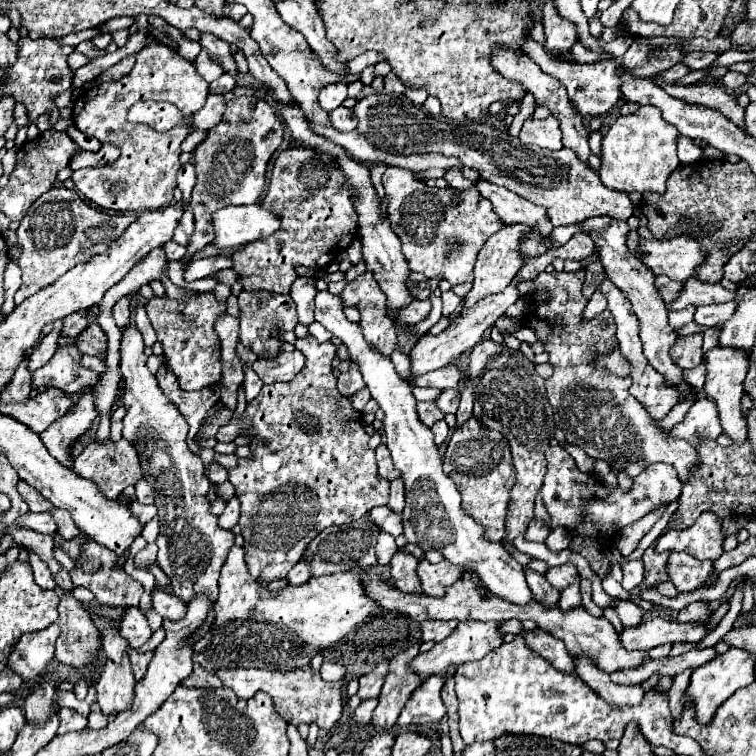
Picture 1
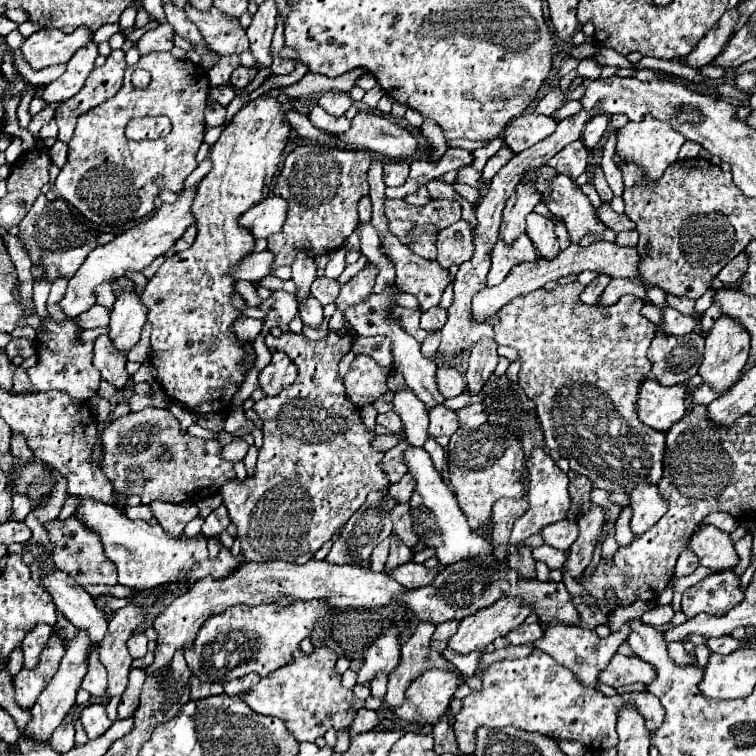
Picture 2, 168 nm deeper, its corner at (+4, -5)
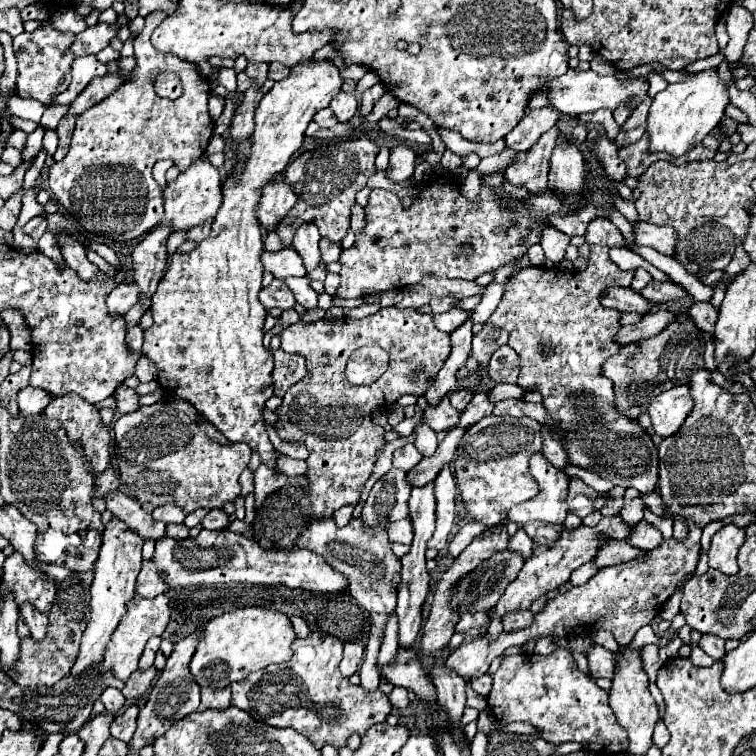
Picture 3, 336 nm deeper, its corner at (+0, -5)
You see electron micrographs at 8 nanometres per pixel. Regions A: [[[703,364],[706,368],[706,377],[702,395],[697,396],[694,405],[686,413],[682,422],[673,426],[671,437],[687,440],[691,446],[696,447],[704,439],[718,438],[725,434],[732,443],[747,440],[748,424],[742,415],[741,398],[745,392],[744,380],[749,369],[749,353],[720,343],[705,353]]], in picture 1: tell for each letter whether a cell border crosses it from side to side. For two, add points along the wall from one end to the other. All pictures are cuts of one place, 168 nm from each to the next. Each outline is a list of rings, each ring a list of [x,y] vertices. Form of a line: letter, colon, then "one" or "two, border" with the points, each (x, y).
A: two, border (702, 395), (705, 394), (714, 403), (723, 433)

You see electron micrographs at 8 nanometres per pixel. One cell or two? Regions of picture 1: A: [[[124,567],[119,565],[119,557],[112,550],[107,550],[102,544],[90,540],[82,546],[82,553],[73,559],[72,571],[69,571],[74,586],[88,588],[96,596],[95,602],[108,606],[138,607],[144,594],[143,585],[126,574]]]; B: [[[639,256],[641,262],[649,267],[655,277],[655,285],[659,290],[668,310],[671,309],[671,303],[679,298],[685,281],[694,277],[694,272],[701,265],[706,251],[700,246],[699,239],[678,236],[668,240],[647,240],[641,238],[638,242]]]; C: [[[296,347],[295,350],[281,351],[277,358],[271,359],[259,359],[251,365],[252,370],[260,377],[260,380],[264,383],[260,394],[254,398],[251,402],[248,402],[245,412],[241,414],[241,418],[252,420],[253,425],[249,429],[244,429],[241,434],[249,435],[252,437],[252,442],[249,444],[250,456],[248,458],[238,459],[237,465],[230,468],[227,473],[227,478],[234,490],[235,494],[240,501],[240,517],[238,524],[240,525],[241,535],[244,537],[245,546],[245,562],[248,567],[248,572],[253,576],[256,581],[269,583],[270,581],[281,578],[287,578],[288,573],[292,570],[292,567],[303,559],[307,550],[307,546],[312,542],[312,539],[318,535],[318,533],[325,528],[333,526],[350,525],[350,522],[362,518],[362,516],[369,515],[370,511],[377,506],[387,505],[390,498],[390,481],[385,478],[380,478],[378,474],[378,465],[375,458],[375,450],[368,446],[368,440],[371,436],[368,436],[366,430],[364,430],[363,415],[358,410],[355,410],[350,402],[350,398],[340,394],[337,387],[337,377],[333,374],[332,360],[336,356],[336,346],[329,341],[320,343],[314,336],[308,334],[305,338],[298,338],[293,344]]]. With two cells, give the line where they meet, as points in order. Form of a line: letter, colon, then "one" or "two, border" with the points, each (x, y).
A: one
B: two, border (655, 277), (657, 275), (665, 275), (674, 280), (684, 281)
C: two, border (296, 349), (304, 356), (304, 364), (301, 370), (288, 381), (276, 381), (264, 385)

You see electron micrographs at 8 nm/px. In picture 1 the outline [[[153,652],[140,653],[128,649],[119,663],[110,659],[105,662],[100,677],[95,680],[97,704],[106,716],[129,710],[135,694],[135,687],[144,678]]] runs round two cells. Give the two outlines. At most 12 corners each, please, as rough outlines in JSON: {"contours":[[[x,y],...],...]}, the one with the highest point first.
{"contours":[[[128,649],[136,683],[144,678],[153,652]],[[129,651],[105,662],[95,680],[106,716],[129,710],[136,680]]]}

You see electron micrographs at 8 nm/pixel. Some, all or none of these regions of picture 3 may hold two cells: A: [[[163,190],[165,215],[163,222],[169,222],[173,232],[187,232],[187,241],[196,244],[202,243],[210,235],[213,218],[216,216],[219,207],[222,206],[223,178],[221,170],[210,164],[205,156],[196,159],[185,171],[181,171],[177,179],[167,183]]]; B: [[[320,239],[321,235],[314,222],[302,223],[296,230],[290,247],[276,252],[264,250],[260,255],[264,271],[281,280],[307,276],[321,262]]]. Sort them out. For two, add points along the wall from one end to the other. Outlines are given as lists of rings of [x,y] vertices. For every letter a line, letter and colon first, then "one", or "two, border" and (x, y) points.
A: two, border (212, 219), (207, 218), (202, 222), (194, 224), (187, 232)
B: two, border (290, 246), (302, 259), (307, 272)

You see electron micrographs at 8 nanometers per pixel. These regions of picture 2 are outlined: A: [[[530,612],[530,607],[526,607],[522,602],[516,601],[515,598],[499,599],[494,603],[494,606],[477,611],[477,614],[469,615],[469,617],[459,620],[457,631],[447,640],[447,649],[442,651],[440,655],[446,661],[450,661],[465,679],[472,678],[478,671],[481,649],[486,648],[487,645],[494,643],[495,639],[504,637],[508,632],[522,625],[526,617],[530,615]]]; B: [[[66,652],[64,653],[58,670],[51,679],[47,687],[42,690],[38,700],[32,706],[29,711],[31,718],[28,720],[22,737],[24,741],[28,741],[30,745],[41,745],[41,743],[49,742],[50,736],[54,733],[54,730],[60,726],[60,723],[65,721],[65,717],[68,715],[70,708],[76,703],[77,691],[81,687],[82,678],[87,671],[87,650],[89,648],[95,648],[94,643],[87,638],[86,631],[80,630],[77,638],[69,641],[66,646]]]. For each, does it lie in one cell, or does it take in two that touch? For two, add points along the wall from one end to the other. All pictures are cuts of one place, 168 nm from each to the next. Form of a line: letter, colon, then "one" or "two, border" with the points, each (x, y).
A: two, border (447, 648), (459, 654), (465, 654), (472, 650), (479, 651)
B: one

